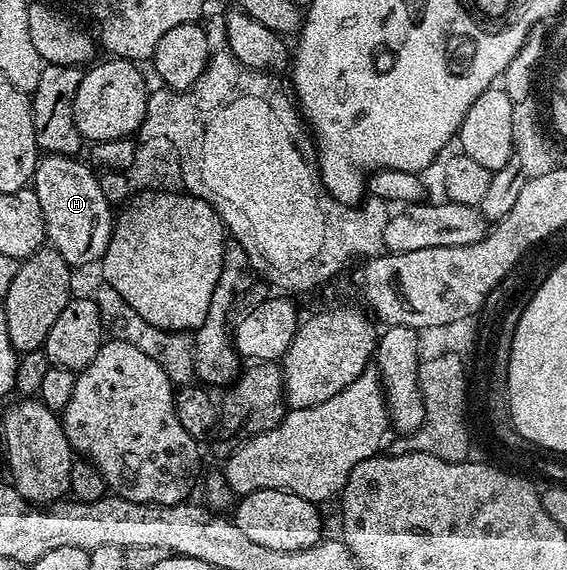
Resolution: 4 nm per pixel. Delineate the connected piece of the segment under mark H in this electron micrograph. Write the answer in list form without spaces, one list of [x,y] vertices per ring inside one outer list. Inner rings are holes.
[[[45,154],[38,161],[31,183],[35,196],[39,196],[39,208],[43,208],[48,245],[67,260],[70,268],[100,263],[115,221],[114,207],[103,196],[100,177],[88,161],[81,160],[67,154]]]

